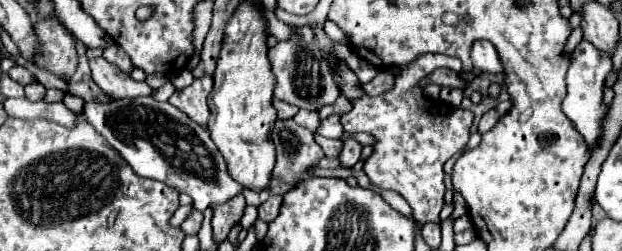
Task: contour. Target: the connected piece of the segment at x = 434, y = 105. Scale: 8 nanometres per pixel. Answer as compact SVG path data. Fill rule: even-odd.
M425 53L415 61L397 67L393 91L379 97L363 97L353 101L353 109L341 117L343 129L347 133L371 133L377 143L363 171L375 187L397 191L413 209L413 217L421 223L441 223L439 211L443 205L445 183L443 165L445 161L465 147L469 139L469 127L473 123L473 113L459 107L447 107L441 101L427 99L421 89L417 89L419 79L429 75L437 67L449 67L463 71L457 57Z

